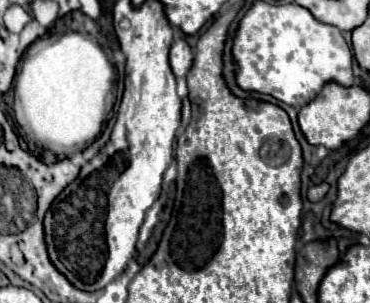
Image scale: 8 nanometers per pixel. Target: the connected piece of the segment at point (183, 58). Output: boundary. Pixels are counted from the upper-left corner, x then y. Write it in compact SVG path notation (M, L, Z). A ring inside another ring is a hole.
M176 40L170 48L170 66L176 78L186 76L192 66L192 52L184 40Z

